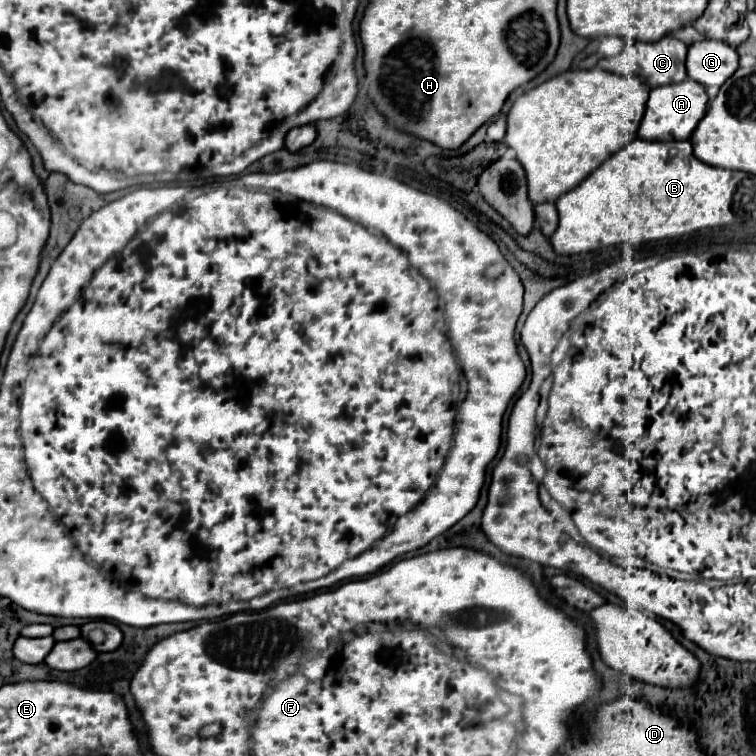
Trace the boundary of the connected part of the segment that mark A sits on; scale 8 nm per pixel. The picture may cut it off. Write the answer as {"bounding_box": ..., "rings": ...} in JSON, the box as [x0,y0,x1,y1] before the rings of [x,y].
{"bounding_box":[638,80,708,142],"rings":[[[684,80],[678,84],[652,88],[638,136],[646,140],[662,140],[662,142],[670,138],[690,138],[698,122],[704,118],[706,106],[708,106],[708,94],[706,88],[700,86],[698,82]]]}

